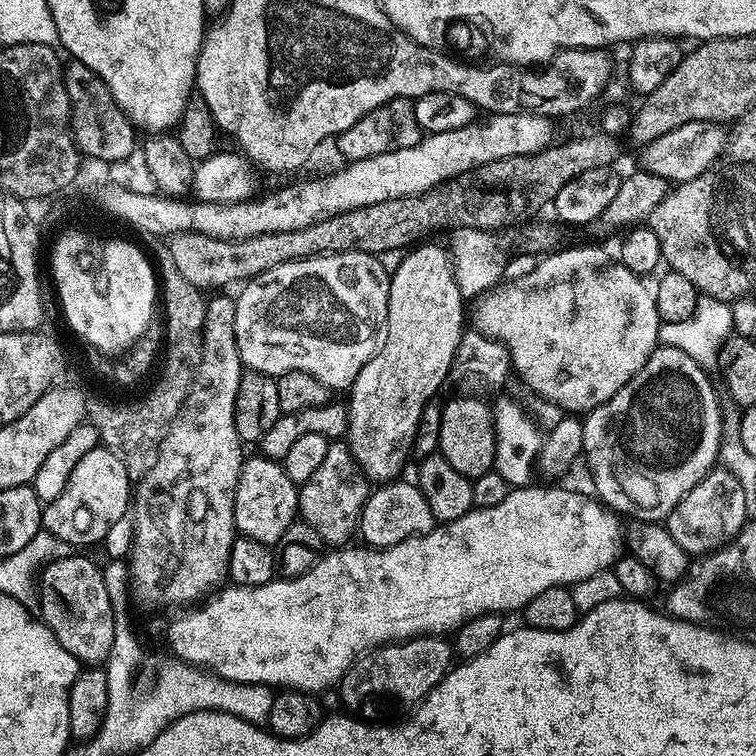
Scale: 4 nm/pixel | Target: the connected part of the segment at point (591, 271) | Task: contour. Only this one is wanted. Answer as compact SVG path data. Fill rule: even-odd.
M564 248L561 252L546 257L545 260L544 257L537 259L534 271L526 274L526 278L501 283L495 290L487 293L475 305L477 306L475 327L488 336L495 336L507 345L512 359L511 367L533 388L531 391L535 395L554 402L567 413L587 414L607 402L618 390L622 390L622 386L626 386L626 382L630 382L630 378L634 378L634 374L638 374L642 366L646 366L650 354L658 347L662 321L656 309L656 294L649 285L647 288L644 284L647 283L630 270L626 270L626 266L622 266L619 259L612 257L611 260L600 248Z

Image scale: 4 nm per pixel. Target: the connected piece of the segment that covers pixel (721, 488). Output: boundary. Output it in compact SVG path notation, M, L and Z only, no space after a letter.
M723 466L713 467L702 478L702 482L687 492L682 502L674 506L674 510L666 517L670 538L674 538L674 542L678 542L686 554L696 558L715 552L717 548L729 544L744 528L750 516L748 500L749 493L745 492L742 482L734 473Z

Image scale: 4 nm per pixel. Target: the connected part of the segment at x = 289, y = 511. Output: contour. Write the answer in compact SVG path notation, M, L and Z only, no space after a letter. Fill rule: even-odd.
M263 454L249 455L240 466L234 494L234 522L241 536L249 536L269 546L279 545L282 534L298 516L298 485L286 474L279 459Z

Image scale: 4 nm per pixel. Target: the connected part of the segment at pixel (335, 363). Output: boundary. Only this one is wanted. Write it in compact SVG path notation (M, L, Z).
M339 252L291 260L258 274L243 285L239 289L240 296L235 297L234 338L241 365L249 372L275 377L290 370L303 370L306 374L314 374L318 382L326 382L330 389L351 389L362 366L384 346L391 281L392 277L382 270L379 256L365 252Z

